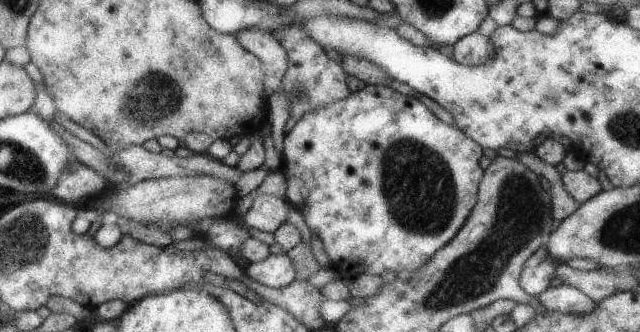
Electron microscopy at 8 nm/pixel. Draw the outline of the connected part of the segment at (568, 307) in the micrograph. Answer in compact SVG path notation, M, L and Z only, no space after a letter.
M565 285L548 287L535 297L547 311L556 311L564 314L584 314L590 312L595 305L595 302L590 300L584 292L576 287Z

